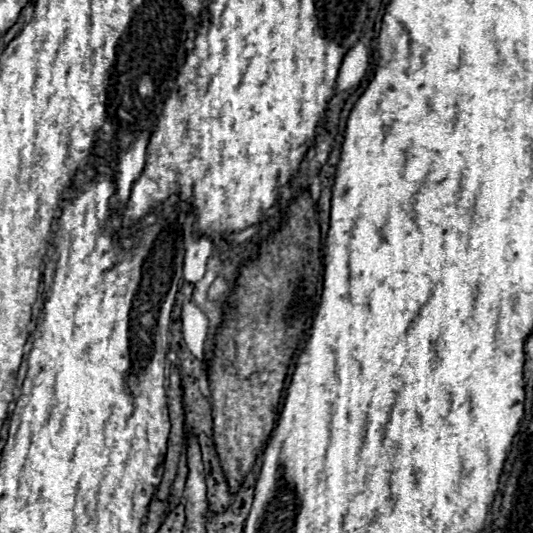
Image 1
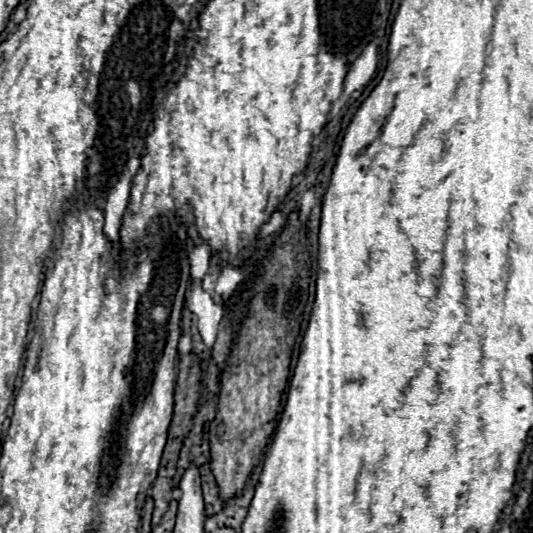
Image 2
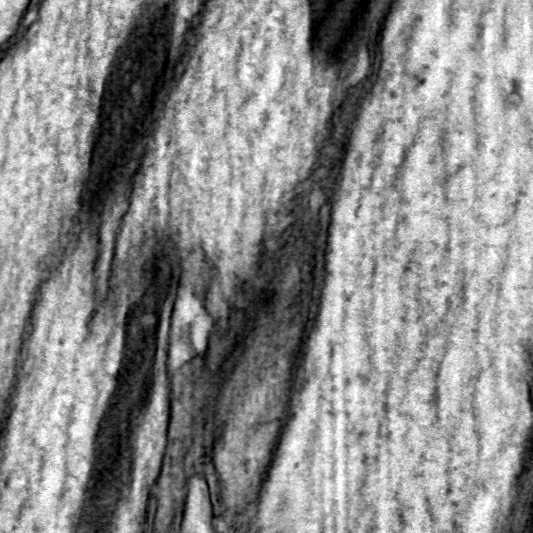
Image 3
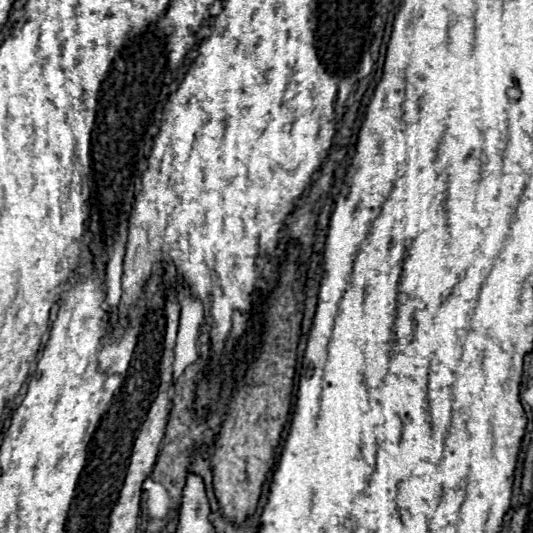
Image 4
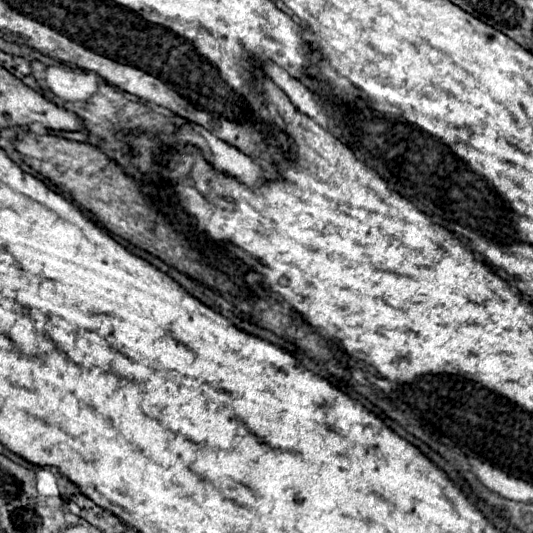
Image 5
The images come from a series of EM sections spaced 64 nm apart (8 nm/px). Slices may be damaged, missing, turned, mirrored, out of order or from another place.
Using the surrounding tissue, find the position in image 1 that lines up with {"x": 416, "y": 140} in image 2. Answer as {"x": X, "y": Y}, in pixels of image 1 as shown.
{"x": 421, "y": 136}

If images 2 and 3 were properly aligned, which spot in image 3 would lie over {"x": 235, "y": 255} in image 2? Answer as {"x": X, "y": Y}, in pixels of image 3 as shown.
{"x": 231, "y": 259}

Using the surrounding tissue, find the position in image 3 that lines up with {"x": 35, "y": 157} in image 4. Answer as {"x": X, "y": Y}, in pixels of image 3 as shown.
{"x": 33, "y": 154}

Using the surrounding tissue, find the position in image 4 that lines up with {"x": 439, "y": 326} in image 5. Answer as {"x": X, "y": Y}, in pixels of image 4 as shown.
{"x": 267, "y": 91}

